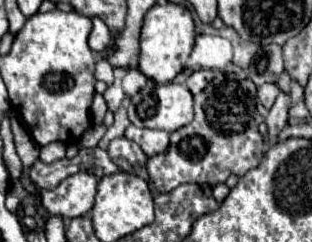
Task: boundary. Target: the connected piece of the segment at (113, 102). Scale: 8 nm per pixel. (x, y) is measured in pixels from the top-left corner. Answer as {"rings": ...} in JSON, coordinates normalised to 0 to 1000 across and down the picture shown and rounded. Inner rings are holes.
{"rings":[[[369,277],[369,343],[330,384],[330,401],[337,401],[337,417],[343,417],[343,434],[349,434],[356,459],[369,459],[369,450],[388,434],[394,401],[401,401],[401,384],[394,384],[394,368],[388,368],[388,326],[394,326],[394,310],[401,310],[401,285]]]}

